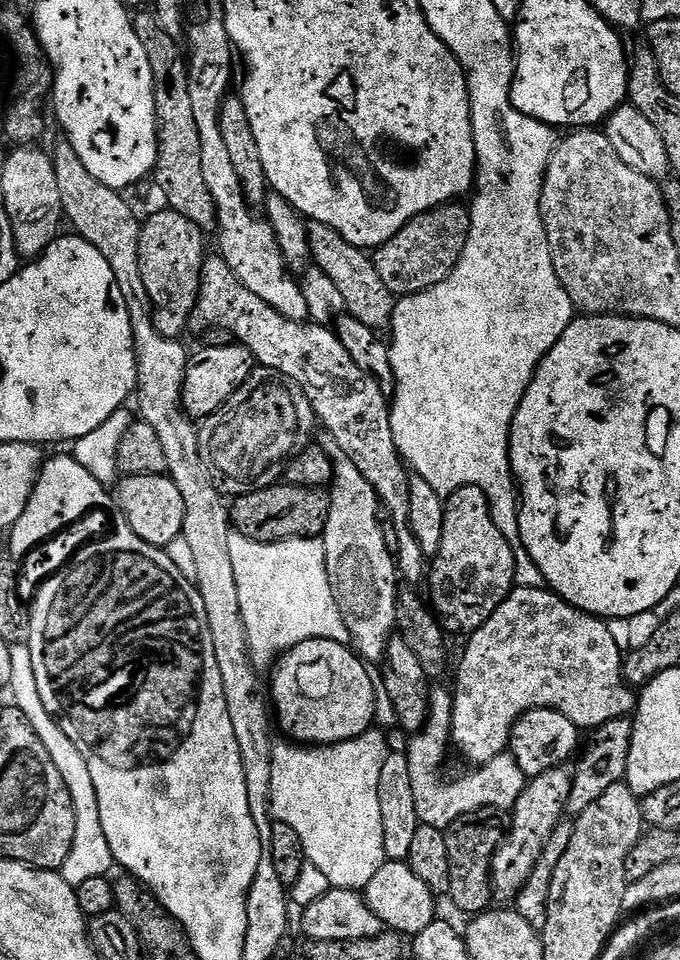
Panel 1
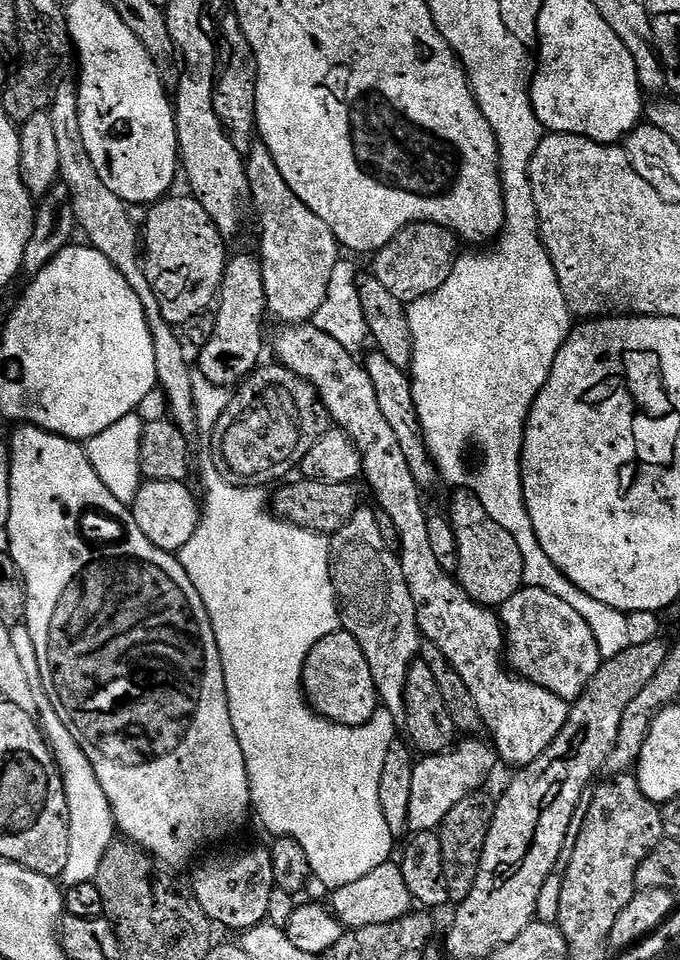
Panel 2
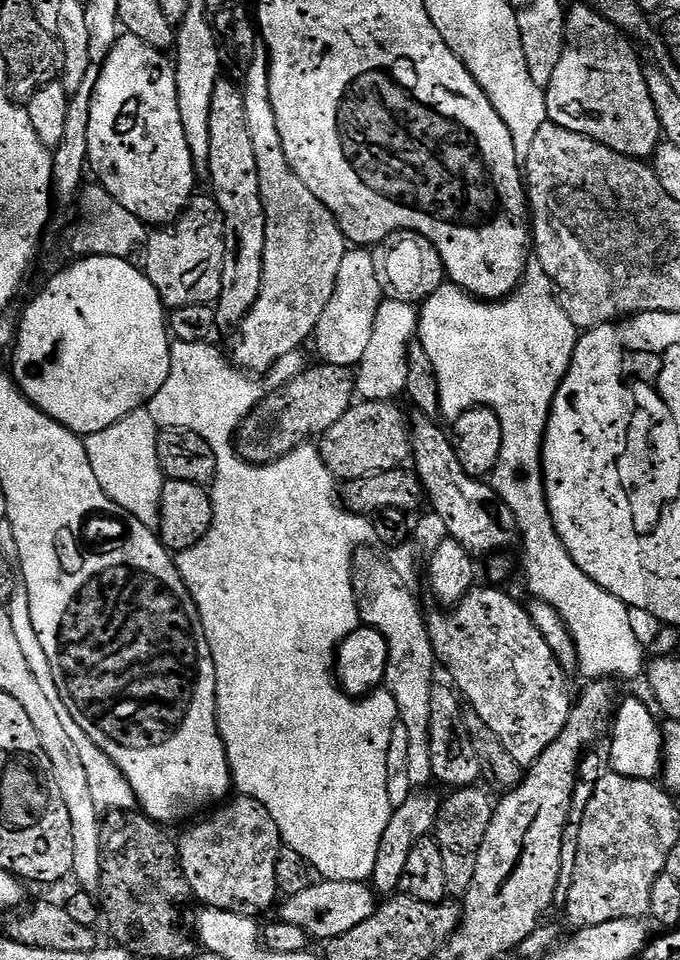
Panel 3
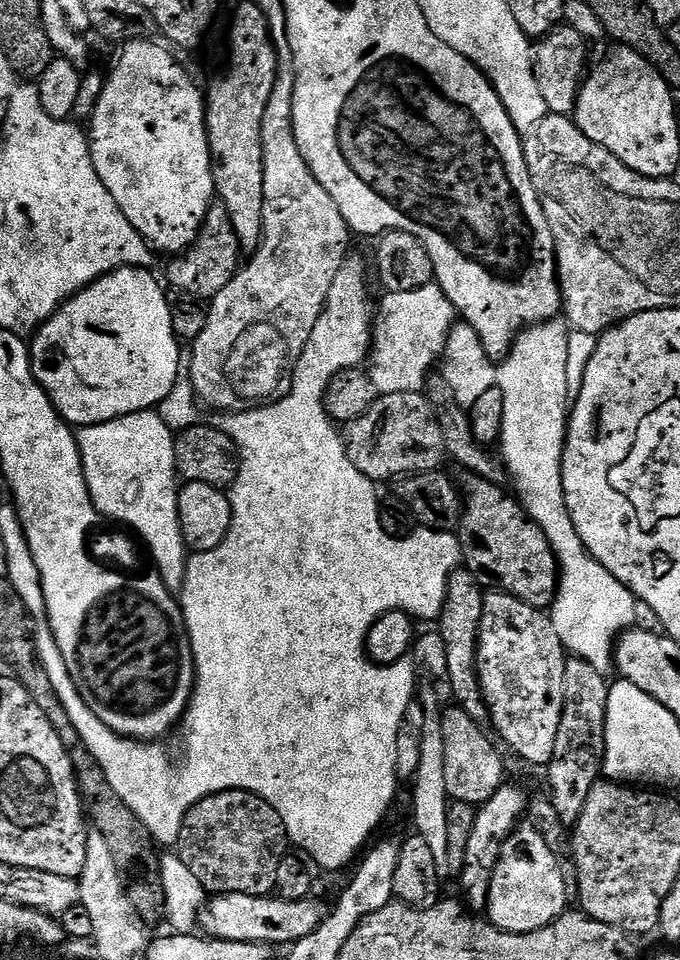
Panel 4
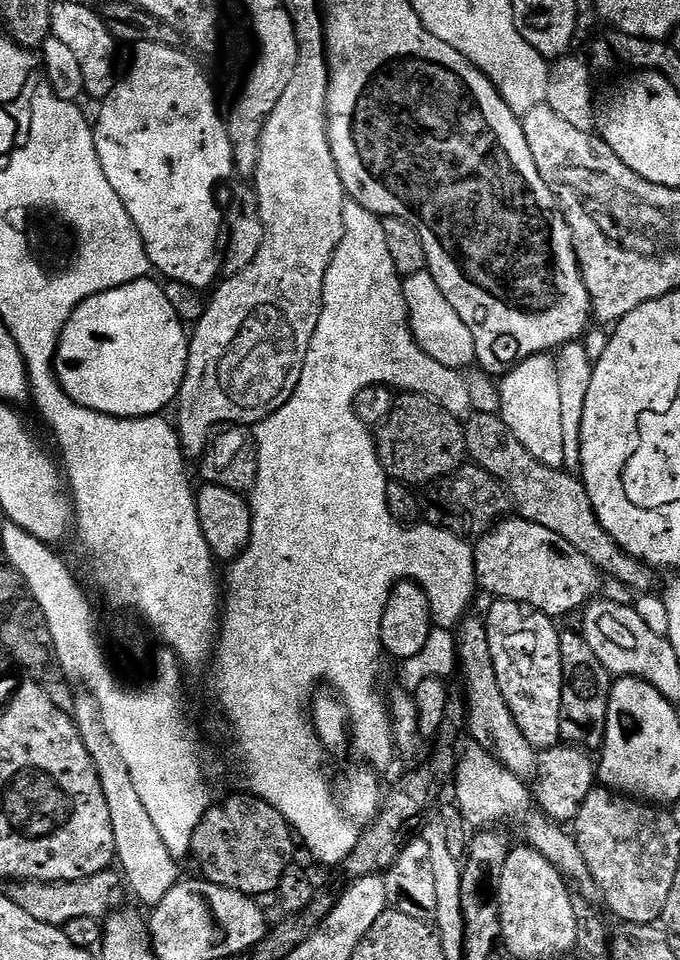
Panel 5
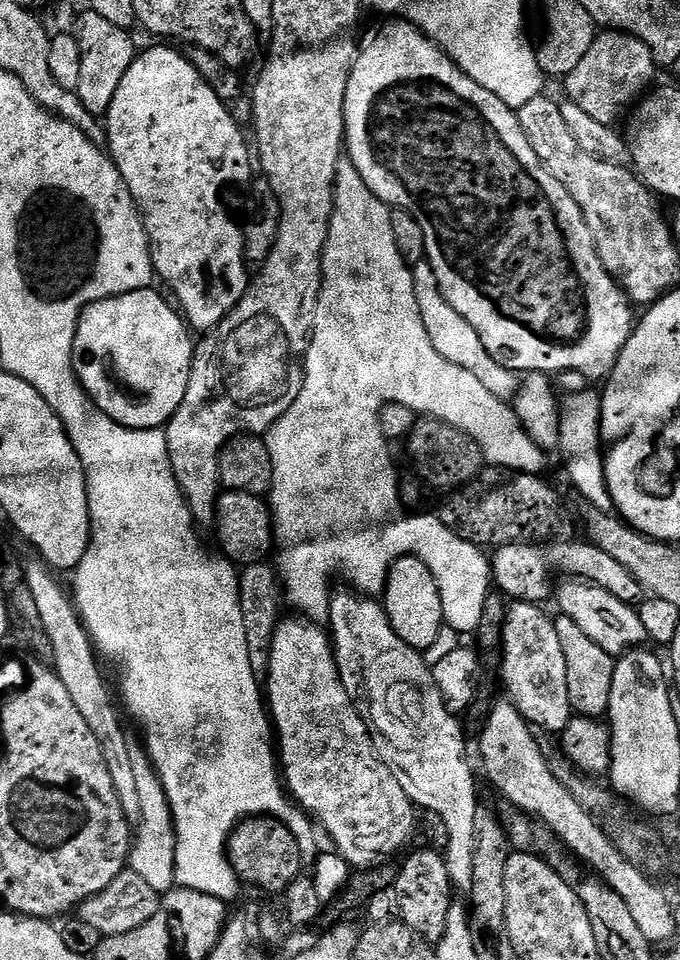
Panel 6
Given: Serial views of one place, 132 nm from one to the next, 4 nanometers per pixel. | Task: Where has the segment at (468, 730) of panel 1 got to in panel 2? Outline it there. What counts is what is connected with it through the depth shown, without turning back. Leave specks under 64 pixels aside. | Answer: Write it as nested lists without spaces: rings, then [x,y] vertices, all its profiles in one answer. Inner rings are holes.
[[[524,586],[498,608],[498,615],[504,626],[506,664],[515,675],[569,702],[576,701],[590,686],[602,663],[598,638],[594,638],[594,630],[586,626],[582,614],[562,602],[562,598]],[[484,738],[461,739],[447,752],[440,752],[437,756],[425,756],[413,763],[414,779],[410,785],[408,815],[409,833],[437,831],[442,818],[446,818],[446,814],[450,814],[450,810],[454,810],[454,806],[458,806],[462,798],[485,787],[484,783],[491,778],[492,771],[495,770],[496,764],[498,765],[498,757],[495,747],[487,739],[480,739]]]

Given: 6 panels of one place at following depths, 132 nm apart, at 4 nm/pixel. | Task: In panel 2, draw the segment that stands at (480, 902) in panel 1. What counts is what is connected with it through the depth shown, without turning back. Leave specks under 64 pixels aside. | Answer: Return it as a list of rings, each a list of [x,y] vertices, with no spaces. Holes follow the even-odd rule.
[[[481,790],[462,798],[446,818],[442,818],[440,841],[442,842],[442,862],[446,866],[446,886],[448,899],[452,902],[465,900],[478,878],[478,870],[482,862],[482,850],[486,846],[486,834],[490,834],[490,826],[494,818],[496,800]]]

